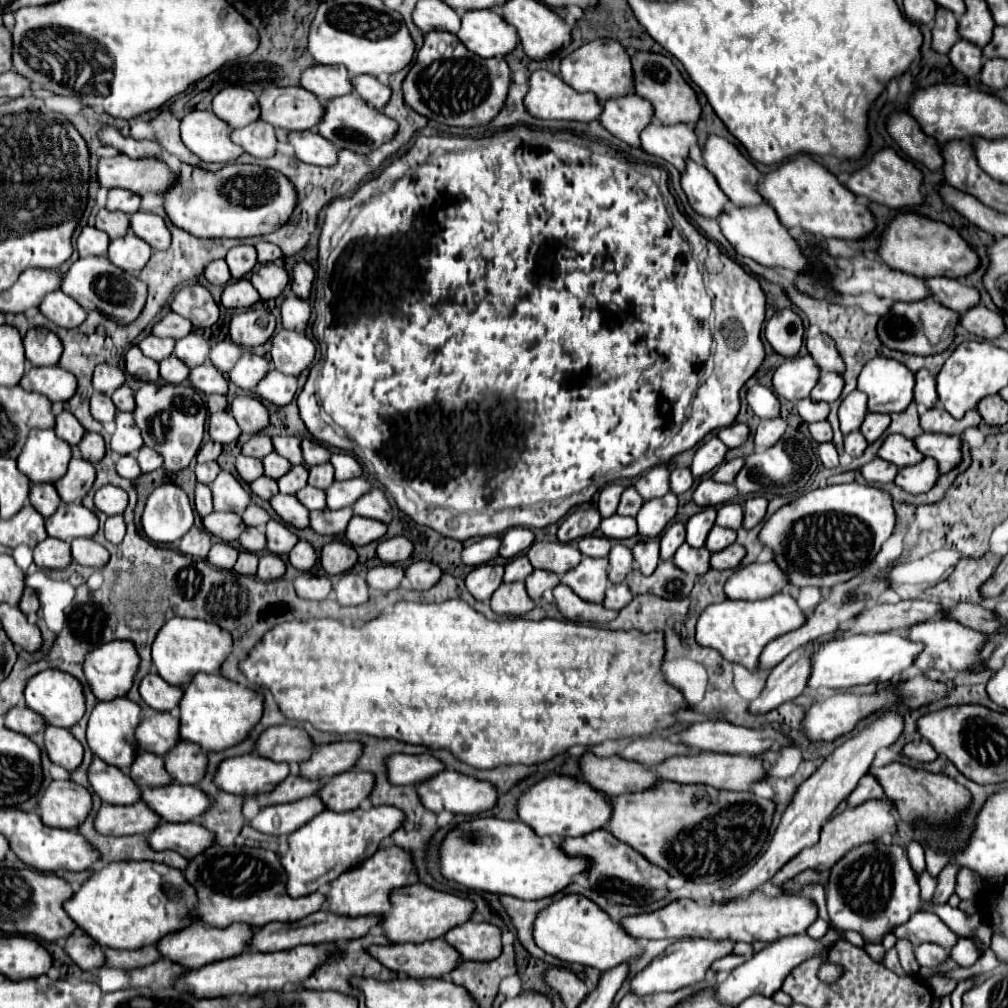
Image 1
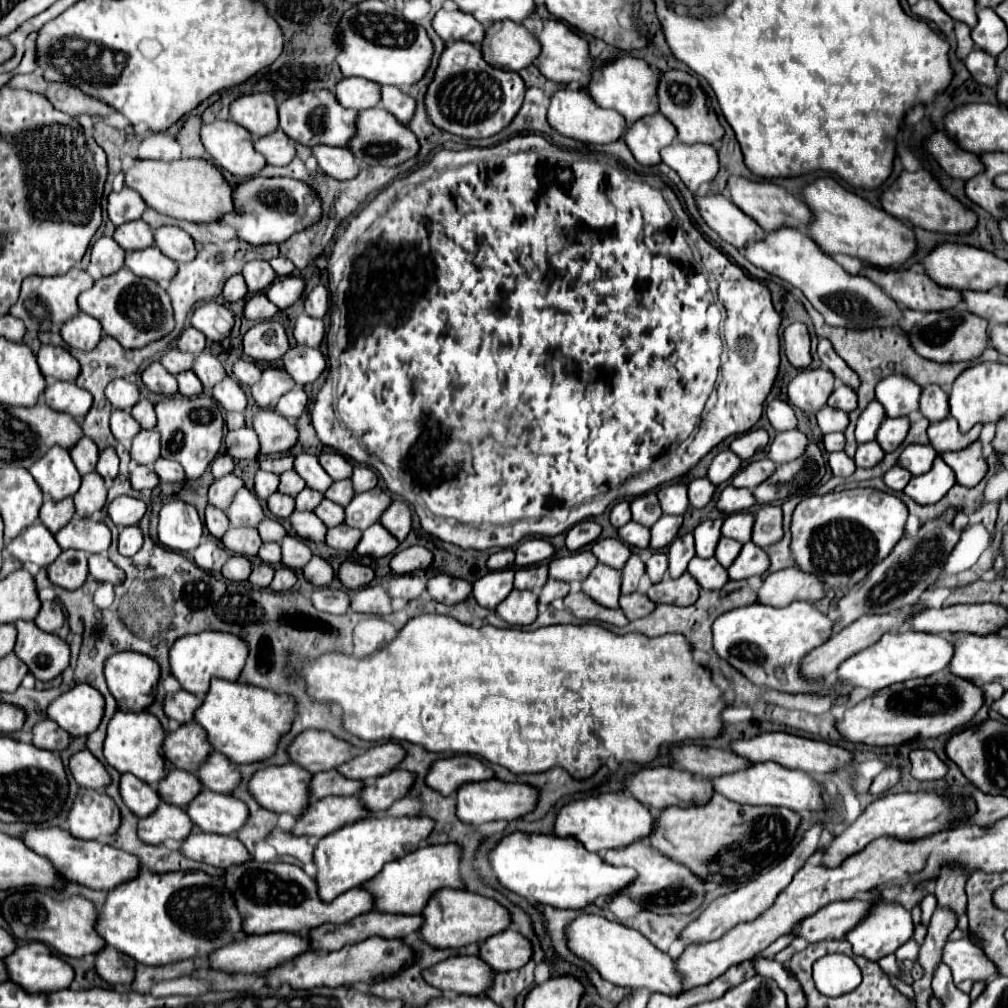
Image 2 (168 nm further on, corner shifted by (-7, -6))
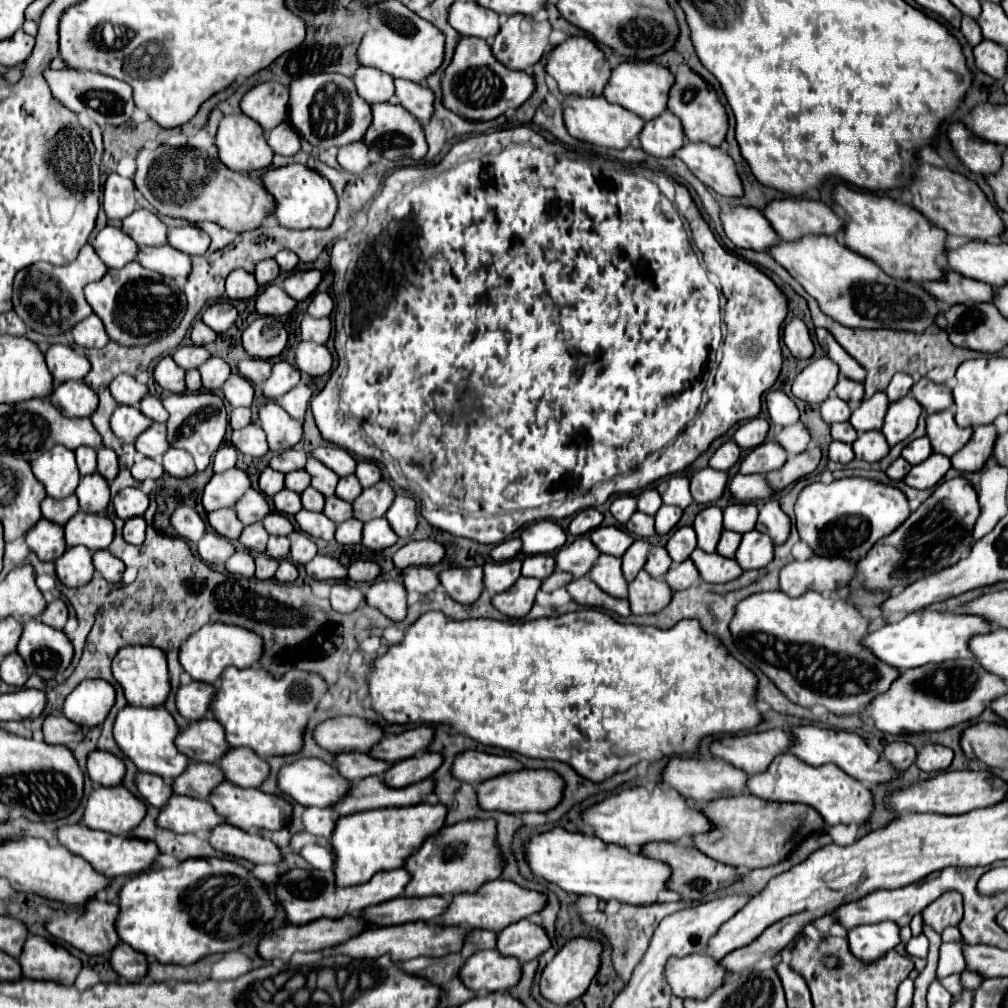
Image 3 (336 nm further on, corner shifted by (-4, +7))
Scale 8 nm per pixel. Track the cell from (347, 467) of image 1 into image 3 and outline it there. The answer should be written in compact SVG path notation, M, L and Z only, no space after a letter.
M368 460L358 462L358 466L356 466L356 476L358 476L358 480L360 480L360 484L362 484L364 488L370 488L370 486L374 486L378 480L382 480L380 468L378 468L374 462L368 462Z

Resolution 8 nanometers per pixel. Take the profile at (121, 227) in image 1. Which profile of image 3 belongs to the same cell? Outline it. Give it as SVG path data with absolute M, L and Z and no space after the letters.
M134 210L128 218L122 220L122 230L138 246L162 246L168 242L168 228L156 214L148 210Z

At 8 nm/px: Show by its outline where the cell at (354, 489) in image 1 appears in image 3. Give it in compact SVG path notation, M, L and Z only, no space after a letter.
M378 482L374 488L364 488L362 494L356 498L354 516L362 522L368 522L372 518L382 518L390 504L394 502L394 490L388 482Z

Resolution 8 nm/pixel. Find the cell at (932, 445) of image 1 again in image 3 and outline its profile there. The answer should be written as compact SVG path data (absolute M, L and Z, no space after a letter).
M994 424L978 426L970 442L952 456L952 466L962 472L976 472L982 470L986 460L992 456L994 440L998 438L998 430Z

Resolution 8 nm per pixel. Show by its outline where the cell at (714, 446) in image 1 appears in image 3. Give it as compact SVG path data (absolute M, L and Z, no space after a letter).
M730 440L714 452L714 456L710 458L710 466L714 470L730 470L740 460L740 456L742 456L742 450L738 448L736 442Z

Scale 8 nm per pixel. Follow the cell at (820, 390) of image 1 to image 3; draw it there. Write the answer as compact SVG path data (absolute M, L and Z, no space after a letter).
M840 376L834 392L836 392L838 398L842 398L846 402L860 402L864 398L864 386L860 382L846 380L844 376Z

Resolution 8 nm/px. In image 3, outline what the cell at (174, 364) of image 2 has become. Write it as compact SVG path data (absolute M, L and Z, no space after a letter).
M180 346L172 358L176 360L178 366L182 366L184 370L190 370L190 368L198 368L200 364L204 364L208 358L210 358L210 352L204 348L204 346Z

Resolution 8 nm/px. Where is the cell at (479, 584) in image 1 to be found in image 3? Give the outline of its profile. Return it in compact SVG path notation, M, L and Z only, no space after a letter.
M518 558L486 564L484 566L486 590L498 594L498 592L504 592L506 588L514 586L514 582L520 578L520 566L522 566L522 562Z

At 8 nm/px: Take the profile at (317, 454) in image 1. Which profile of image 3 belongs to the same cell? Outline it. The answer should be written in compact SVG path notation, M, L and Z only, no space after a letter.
M338 446L316 448L312 452L312 456L316 460L320 460L324 466L328 466L330 470L334 470L338 476L350 476L350 474L354 474L354 468L356 468L354 456L348 454L346 450L338 448Z

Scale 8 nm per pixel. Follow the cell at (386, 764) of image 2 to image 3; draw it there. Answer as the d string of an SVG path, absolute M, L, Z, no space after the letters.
M418 726L414 730L406 730L402 734L384 738L370 750L370 756L386 762L398 762L416 756L418 752L424 752L430 746L434 732L434 726Z

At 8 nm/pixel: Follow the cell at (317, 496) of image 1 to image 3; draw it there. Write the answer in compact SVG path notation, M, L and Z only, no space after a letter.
M336 496L332 498L326 498L326 506L324 506L324 514L336 522L336 524L342 524L350 518L354 518L354 510L352 510L352 504L346 502L346 500L340 500Z

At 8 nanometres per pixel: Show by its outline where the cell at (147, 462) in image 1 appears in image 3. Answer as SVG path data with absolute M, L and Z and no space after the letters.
M170 448L164 454L162 464L164 464L164 470L170 476L176 476L176 478L186 478L186 476L192 476L196 472L194 460L190 460L190 454L188 452L182 452L178 448Z

